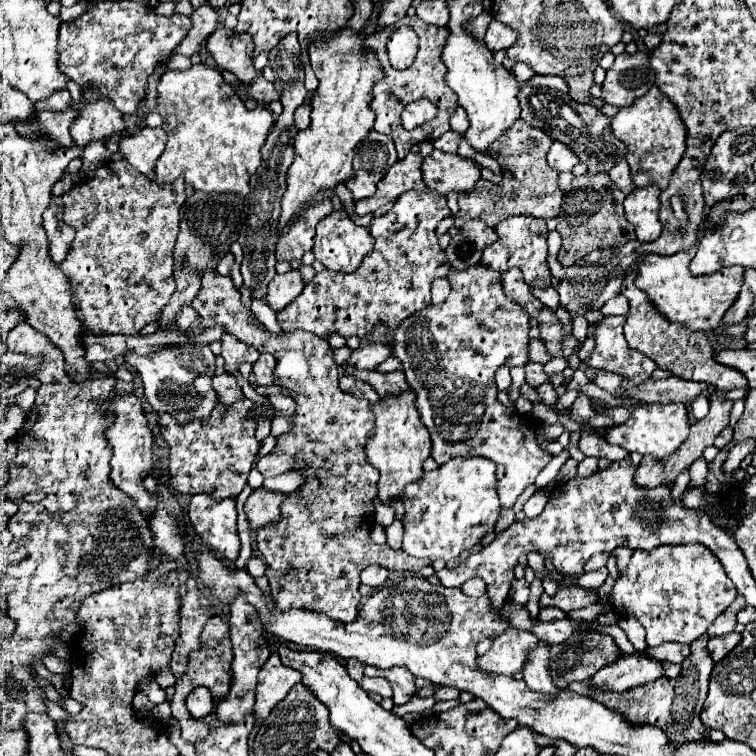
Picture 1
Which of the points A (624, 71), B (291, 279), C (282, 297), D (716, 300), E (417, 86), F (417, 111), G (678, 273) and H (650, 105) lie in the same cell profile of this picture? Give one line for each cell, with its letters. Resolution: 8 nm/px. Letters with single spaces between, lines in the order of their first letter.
A
B C
D G
E
F
H

